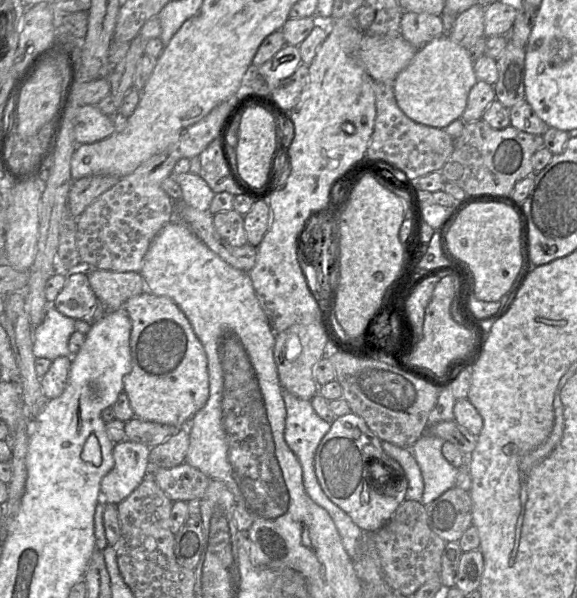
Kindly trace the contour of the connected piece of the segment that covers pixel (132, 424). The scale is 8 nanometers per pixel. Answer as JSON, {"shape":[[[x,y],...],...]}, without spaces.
{"shape":[[[134,416],[125,422],[125,440],[140,443],[152,449],[167,440],[177,430],[171,426],[145,421]]]}

